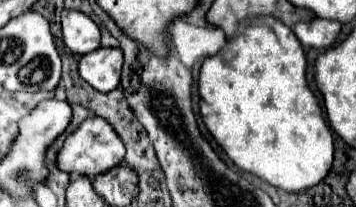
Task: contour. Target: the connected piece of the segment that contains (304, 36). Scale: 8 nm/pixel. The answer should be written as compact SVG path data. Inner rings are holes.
M314 19L310 23L298 23L294 27L296 37L300 43L308 49L328 49L338 41L340 35L340 23L338 21L328 21L328 19Z

